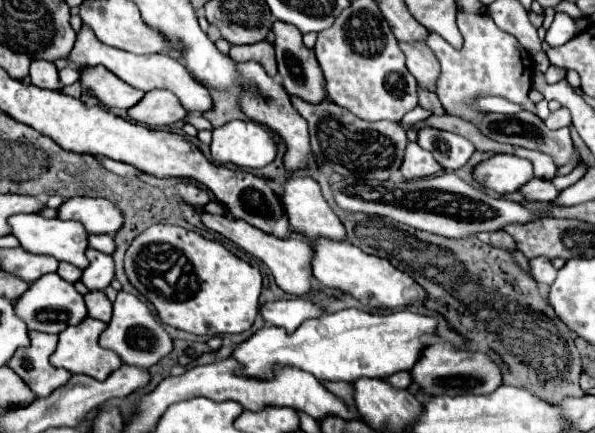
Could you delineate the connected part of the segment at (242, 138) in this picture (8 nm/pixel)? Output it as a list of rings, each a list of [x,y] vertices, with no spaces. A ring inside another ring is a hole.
[[[229,121],[213,129],[211,157],[245,169],[265,167],[275,159],[277,147],[269,131],[253,121]]]

